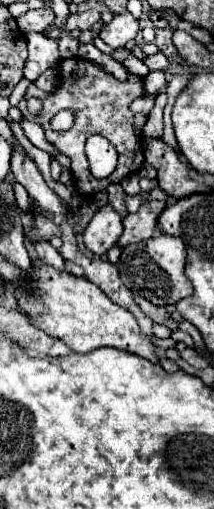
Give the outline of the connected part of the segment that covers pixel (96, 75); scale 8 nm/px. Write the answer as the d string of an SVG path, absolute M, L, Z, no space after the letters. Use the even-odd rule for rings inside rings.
M62 59L60 61L60 67L58 67L58 73L60 73L60 83L54 91L46 93L42 89L38 89L34 83L28 85L26 93L24 93L24 99L18 103L18 109L22 111L22 115L30 121L36 121L38 125L42 125L44 133L46 133L46 139L64 155L68 155L72 159L72 175L74 175L74 183L78 187L80 193L84 195L90 195L94 191L100 191L100 189L106 189L110 183L118 183L122 181L126 175L130 175L132 171L136 171L138 163L142 167L142 143L140 143L140 135L136 133L134 129L134 113L130 111L130 103L140 97L144 93L144 83L138 75L130 73L128 71L128 81L126 83L120 83L116 81L108 71L104 71L100 65L94 65L92 61L86 61L86 59ZM30 95L36 95L42 99L42 113L40 117L32 117L26 109L26 97ZM60 109L72 109L74 115L76 115L76 121L74 121L74 127L66 133L56 133L50 129L48 121L60 111ZM90 135L102 135L106 137L118 151L118 165L114 169L114 173L106 179L96 179L90 169L88 169L88 161L86 161L86 153L84 153L84 143Z

